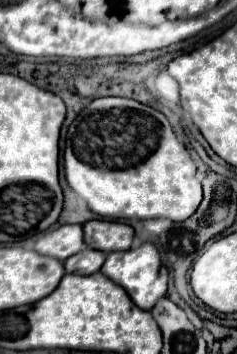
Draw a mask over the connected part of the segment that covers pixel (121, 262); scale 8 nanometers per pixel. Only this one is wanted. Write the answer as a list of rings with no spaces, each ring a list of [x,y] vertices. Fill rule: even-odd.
[[[145,242],[135,250],[107,254],[105,264],[101,266],[101,272],[107,278],[115,280],[119,286],[123,286],[129,298],[143,310],[151,310],[157,304],[157,300],[167,292],[167,270],[161,266],[159,252],[151,242]]]

